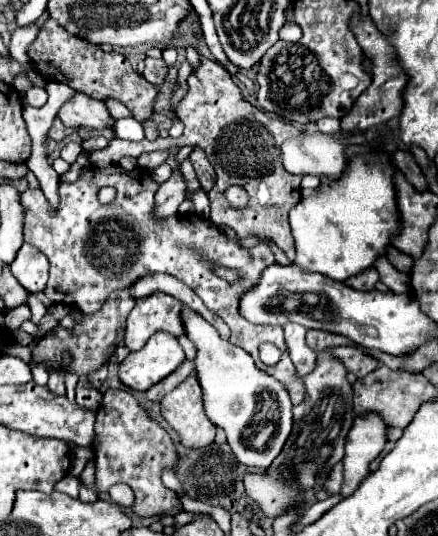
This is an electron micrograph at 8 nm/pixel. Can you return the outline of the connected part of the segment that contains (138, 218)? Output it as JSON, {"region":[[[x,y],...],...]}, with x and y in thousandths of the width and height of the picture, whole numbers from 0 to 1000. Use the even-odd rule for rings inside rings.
{"region":[[[253,306],[240,313],[208,310],[189,321],[189,328],[167,343],[139,343],[139,384],[121,396],[107,381],[98,358],[57,354],[48,362],[48,377],[57,388],[57,451],[89,463],[116,489],[116,515],[98,541],[112,563],[171,571],[189,586],[212,586],[231,578],[240,556],[258,541],[281,541],[285,534],[304,534],[313,519],[331,511],[390,511],[418,530],[427,530],[477,578],[500,586],[514,604],[527,612],[527,638],[568,657],[591,683],[591,690],[655,716],[664,750],[678,757],[696,743],[692,709],[674,701],[674,683],[655,660],[646,612],[642,608],[591,608],[573,604],[546,586],[550,549],[596,519],[596,504],[628,489],[628,478],[610,455],[582,455],[578,463],[550,463],[527,451],[509,433],[459,403],[427,403],[418,410],[413,399],[395,407],[363,407],[354,396],[354,358],[363,343],[349,336],[349,325],[331,313],[308,313],[290,321],[272,306]],[[258,347],[267,366],[249,381],[231,381],[221,362],[231,351]],[[454,481],[509,493],[523,500],[546,500],[555,507],[555,522],[541,530],[518,530],[495,519],[495,511]],[[623,638],[637,653],[646,653],[646,668],[628,683],[605,683],[591,672],[591,642]]]}

